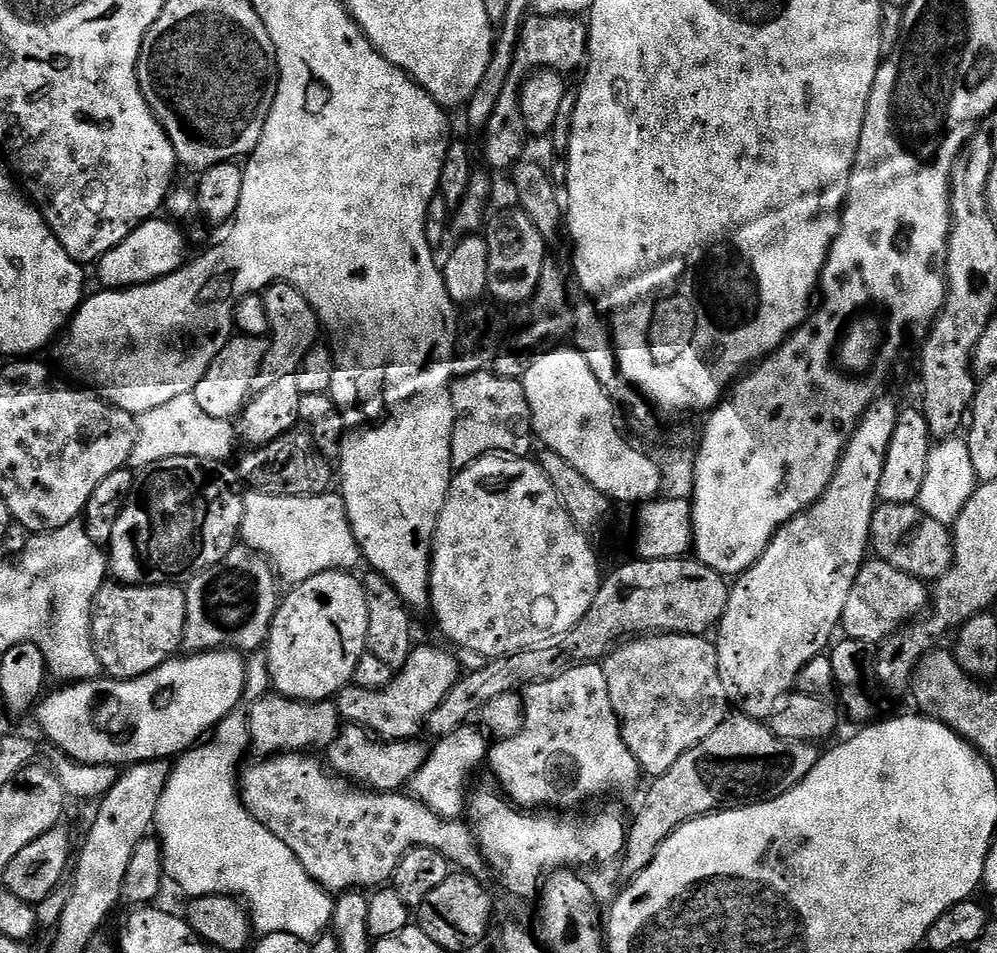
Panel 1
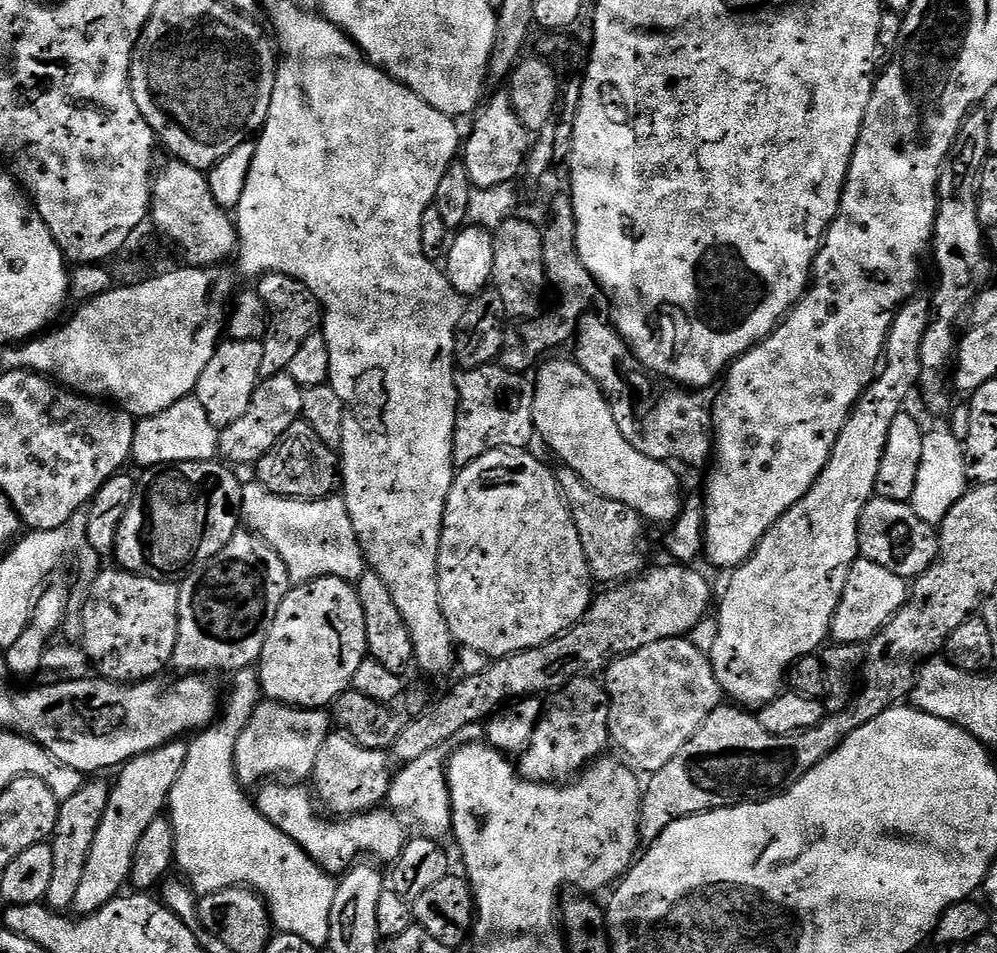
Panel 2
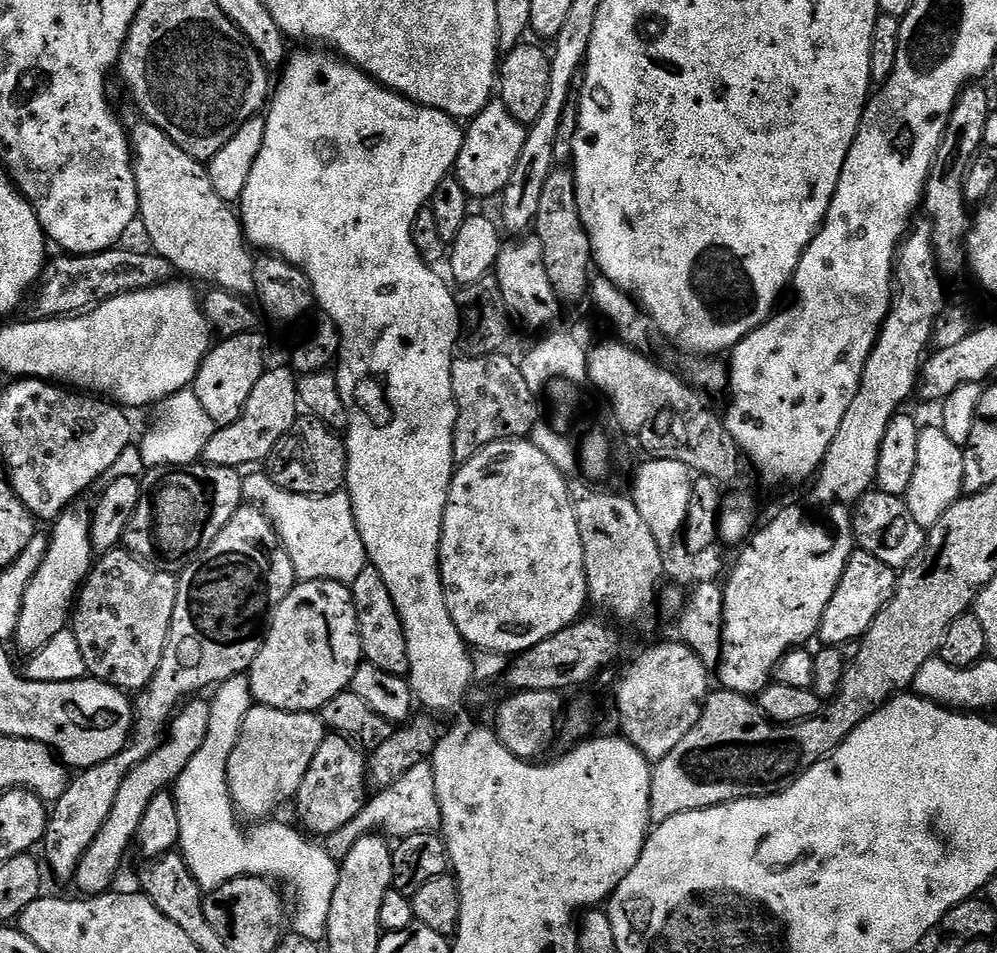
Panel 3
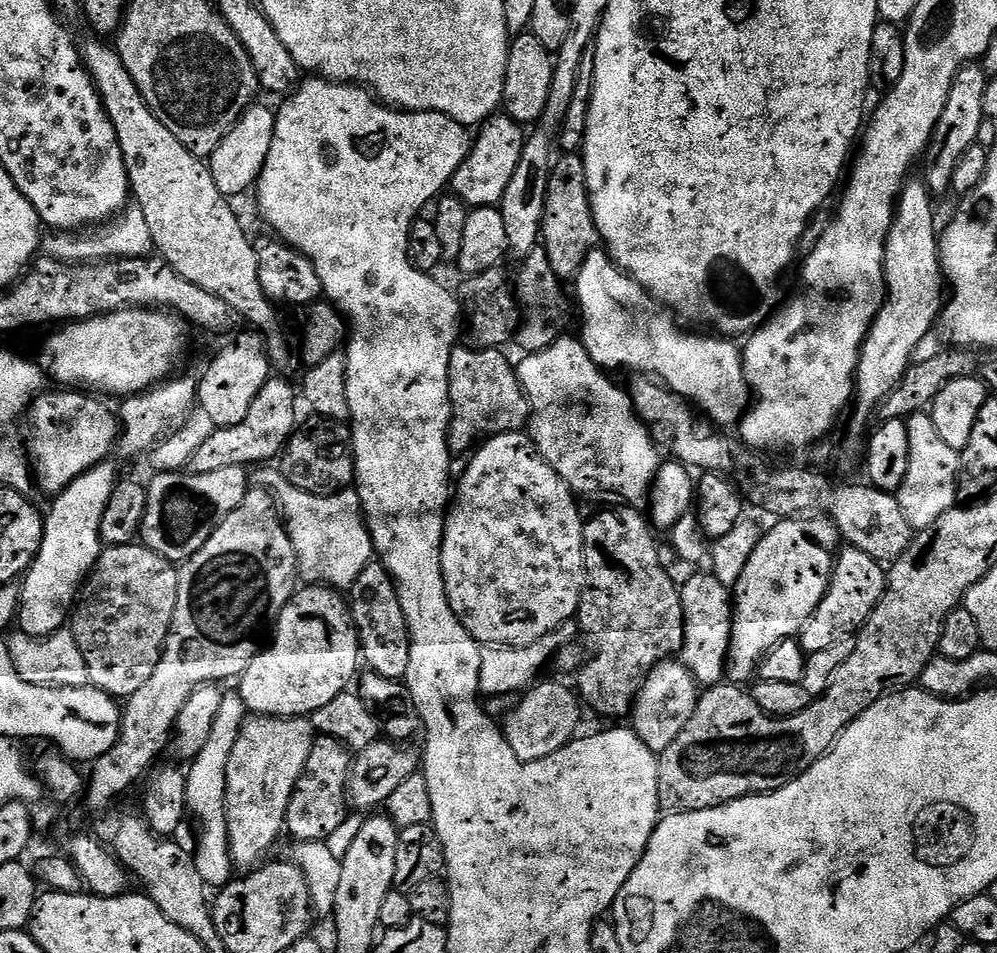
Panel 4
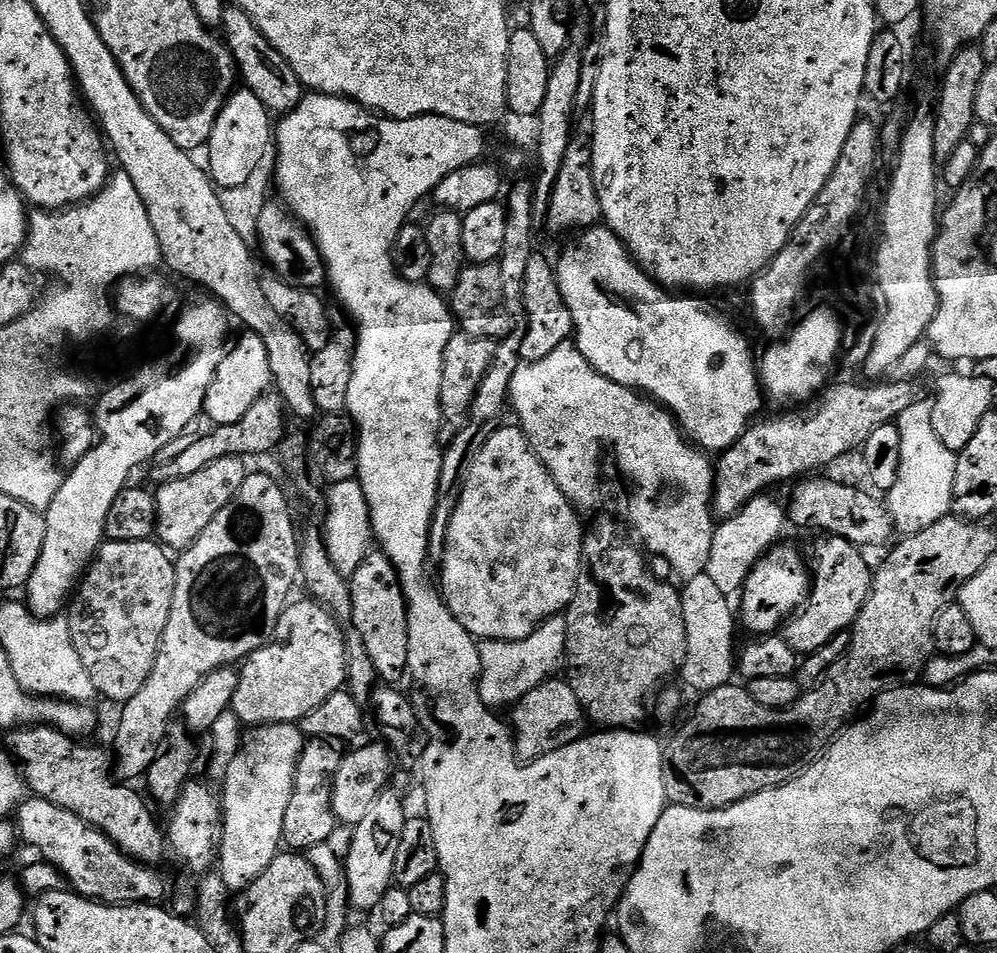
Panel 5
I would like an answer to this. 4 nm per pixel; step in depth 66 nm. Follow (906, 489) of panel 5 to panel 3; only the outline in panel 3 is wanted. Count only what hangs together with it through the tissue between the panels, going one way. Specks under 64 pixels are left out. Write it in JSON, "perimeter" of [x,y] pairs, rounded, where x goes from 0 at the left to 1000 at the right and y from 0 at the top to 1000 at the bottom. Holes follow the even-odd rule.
{"perimeter":[[[924,448],[921,460],[921,489],[917,489],[917,502],[910,518],[911,534],[917,539],[917,548],[933,556],[949,539],[949,535],[963,524],[967,516],[967,471],[959,467],[946,448]]]}

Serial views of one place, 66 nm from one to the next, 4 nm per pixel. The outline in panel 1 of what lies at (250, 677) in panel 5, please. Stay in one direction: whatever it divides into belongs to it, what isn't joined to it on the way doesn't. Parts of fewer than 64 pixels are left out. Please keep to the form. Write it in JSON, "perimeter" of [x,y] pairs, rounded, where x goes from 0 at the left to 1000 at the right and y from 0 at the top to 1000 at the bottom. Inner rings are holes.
{"perimeter":[[[352,599],[324,600],[307,611],[296,614],[293,621],[284,626],[277,646],[273,651],[273,660],[269,666],[267,683],[270,693],[270,711],[272,721],[282,730],[293,735],[333,735],[337,727],[353,718],[355,699],[369,678],[369,658],[371,640],[369,624],[365,618],[365,609],[353,604]]]}

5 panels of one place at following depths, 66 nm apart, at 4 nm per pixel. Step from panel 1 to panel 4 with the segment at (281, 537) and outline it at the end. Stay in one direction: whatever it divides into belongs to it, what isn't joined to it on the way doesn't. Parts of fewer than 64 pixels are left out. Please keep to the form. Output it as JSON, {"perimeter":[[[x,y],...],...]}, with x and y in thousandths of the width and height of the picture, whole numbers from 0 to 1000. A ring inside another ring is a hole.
{"perimeter":[[[273,489],[258,490],[251,504],[256,511],[265,512],[277,522],[285,553],[289,555],[289,563],[297,578],[300,603],[304,608],[306,604],[309,611],[320,611],[337,619],[352,619],[355,611],[359,611],[359,602],[375,588],[373,561],[369,558],[360,518],[346,514],[334,520],[316,520],[307,514],[299,514],[284,495]]]}

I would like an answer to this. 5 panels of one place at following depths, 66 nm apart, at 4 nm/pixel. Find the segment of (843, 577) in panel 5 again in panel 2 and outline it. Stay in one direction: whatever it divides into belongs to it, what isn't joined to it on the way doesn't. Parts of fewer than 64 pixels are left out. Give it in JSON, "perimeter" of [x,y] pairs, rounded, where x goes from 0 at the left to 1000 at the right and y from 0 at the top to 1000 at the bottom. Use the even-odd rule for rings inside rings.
{"perimeter":[[[860,586],[857,594],[853,594],[853,607],[849,607],[849,619],[845,619],[841,640],[837,640],[834,671],[840,676],[870,677],[883,664],[883,660],[893,653],[893,648],[897,648],[897,644],[901,644],[901,640],[905,640],[905,636],[911,633],[912,620],[912,610],[906,604],[897,602],[897,598],[889,598],[889,594],[881,594],[881,590],[876,588]]]}

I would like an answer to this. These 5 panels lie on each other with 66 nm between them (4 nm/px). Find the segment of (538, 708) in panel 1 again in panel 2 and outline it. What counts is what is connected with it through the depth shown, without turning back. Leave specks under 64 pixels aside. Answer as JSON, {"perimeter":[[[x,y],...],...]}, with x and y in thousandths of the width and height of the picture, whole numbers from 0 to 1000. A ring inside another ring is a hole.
{"perimeter":[[[583,711],[574,714],[567,722],[562,722],[549,731],[550,739],[548,735],[544,753],[539,754],[538,765],[532,774],[530,784],[520,793],[520,810],[526,817],[539,821],[573,820],[575,815],[585,810],[595,797],[605,790],[602,788],[606,784],[611,784],[610,754],[612,753],[612,743],[610,727],[607,719],[602,714],[601,716],[598,714],[601,712]]]}

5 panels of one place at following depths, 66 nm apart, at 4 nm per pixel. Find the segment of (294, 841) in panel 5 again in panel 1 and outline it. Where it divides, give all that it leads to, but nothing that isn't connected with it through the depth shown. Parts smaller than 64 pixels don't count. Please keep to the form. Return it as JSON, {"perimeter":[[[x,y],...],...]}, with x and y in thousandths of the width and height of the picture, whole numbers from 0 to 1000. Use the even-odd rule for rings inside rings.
{"perimeter":[[[346,759],[341,768],[327,786],[327,802],[336,813],[344,814],[358,825],[364,825],[375,831],[399,831],[406,828],[415,816],[419,808],[428,800],[430,782],[420,781],[420,775],[411,776],[383,776],[368,768],[363,762]]]}

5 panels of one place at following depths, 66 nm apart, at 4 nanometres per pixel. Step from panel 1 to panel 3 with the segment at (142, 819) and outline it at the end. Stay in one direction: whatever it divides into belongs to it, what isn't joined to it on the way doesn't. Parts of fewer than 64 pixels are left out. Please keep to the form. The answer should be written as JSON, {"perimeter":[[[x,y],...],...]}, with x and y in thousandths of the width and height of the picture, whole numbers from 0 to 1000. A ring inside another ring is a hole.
{"perimeter":[[[205,732],[190,733],[174,750],[166,765],[166,775],[158,783],[158,787],[154,787],[154,791],[150,791],[146,800],[134,804],[134,808],[130,808],[130,812],[126,814],[126,821],[118,829],[116,851],[110,854],[110,858],[106,858],[106,867],[102,867],[98,879],[92,885],[76,914],[75,931],[80,931],[85,941],[98,940],[115,929],[112,927],[124,907],[124,897],[127,896],[128,889],[133,889],[136,872],[142,863],[142,854],[146,854],[146,848],[159,831],[172,828],[176,824],[183,808],[191,804],[191,795],[195,795],[195,791],[203,787],[203,779],[207,779],[207,766],[211,766],[213,741],[208,733],[201,733]]]}

